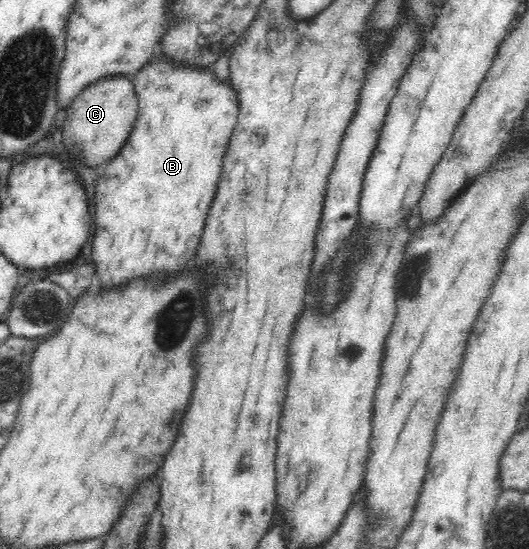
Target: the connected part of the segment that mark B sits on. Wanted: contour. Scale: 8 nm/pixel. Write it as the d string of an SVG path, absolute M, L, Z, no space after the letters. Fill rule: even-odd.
M156 56L143 65L135 74L134 79L131 79L138 96L138 115L136 122L126 143L122 145L122 151L118 151L118 155L114 155L108 163L104 163L98 173L96 179L96 211L94 221L96 222L96 231L94 235L94 243L92 243L92 254L94 257L94 265L96 266L96 274L100 280L99 286L108 288L116 283L124 283L126 279L132 279L134 275L156 275L158 271L176 271L186 267L186 263L190 261L190 257L194 255L194 249L200 245L200 235L204 231L206 217L216 190L218 182L221 179L222 163L224 155L228 148L232 132L236 128L239 117L239 101L238 94L234 90L234 86L230 84L230 80L220 80L214 75L214 70L204 66L192 66L192 64L182 64L172 61L170 56Z

